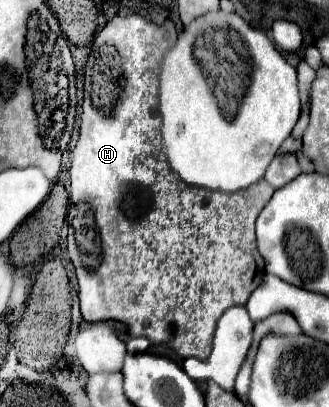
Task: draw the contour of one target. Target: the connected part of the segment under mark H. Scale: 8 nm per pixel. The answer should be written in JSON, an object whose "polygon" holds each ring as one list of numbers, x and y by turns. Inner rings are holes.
{"polygon":[[114,16,102,30,96,32,92,48,90,48,90,56,88,56,88,64,84,68,86,76,94,76,94,84,98,84,98,92,94,92,94,104,82,104,82,126,80,126,80,138,76,142,76,148,72,152,72,166,70,166,70,202,76,206,80,202,88,202,94,210,94,218,96,218,96,226,100,232,100,238,106,242,102,242,102,264,98,266,96,272,86,272,86,270,76,270,78,274,78,286,80,286,80,310,86,322,104,322,104,320,118,320,124,322,128,328,130,336,144,336,148,338,154,346,164,344,168,348,172,348,176,354,180,354,180,358,200,358,206,360,206,356,210,356,210,344,212,344,212,336,214,336,214,328,218,318,230,308,230,306,244,306,248,296,252,294,252,290,262,282,262,274,264,272,264,262,256,250,256,236,254,232,250,232,250,228,242,228,242,224,238,224,238,200,246,200,246,190,238,190,238,192,220,192,220,190,202,190,202,188,190,188,188,184,184,184,180,180,180,176,170,168,164,152,162,152,162,116,158,110,158,74,160,74,160,66,162,66,162,58,164,54,170,50,170,20,166,20,162,26,156,26,148,20,144,20,142,16],[182,194,192,194,202,198,202,206,198,206,196,210,188,210,182,212],[126,200,132,200,132,208,128,208,128,212,132,212,132,222,128,222,122,216,122,206],[142,206,146,206,146,214,140,216],[130,226,134,228,136,236,142,236,148,242,148,248,136,244,132,250,128,250,128,240,124,240,124,232,130,230]]}

